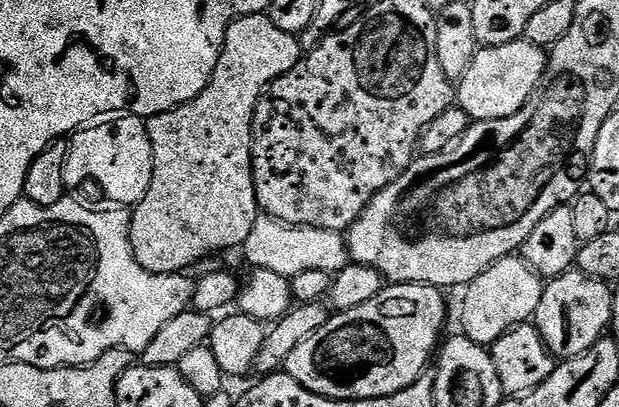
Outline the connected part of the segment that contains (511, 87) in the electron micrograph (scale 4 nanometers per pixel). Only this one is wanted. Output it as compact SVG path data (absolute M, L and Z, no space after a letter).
M526 38L496 47L483 47L475 52L469 73L458 80L457 106L471 121L513 117L539 88L543 75L547 72L548 60L548 52L527 42Z

